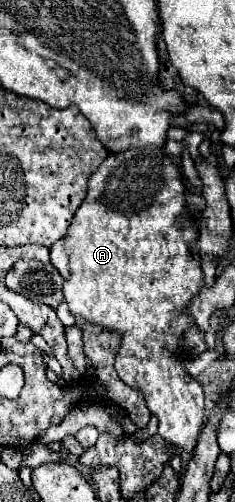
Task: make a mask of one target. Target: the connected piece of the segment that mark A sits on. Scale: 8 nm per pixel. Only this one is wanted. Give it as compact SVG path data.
M145 146L109 154L89 178L89 192L77 208L65 238L51 248L51 264L65 280L63 294L69 312L77 320L93 322L121 334L115 370L127 386L143 392L149 410L159 418L159 436L177 448L193 452L199 430L203 428L205 408L203 388L185 368L191 354L183 346L181 326L195 326L193 318L187 316L187 308L203 288L203 270L197 250L197 226L183 216L185 188L181 178L179 166L163 148Z

